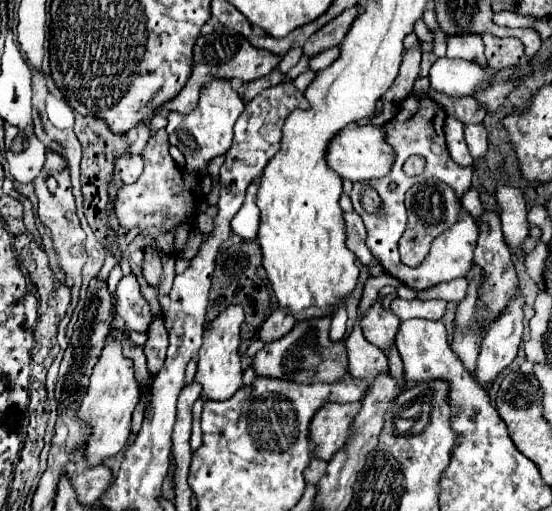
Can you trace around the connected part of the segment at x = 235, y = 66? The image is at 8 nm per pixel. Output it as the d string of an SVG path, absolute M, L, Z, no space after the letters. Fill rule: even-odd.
M217 28L215 32L207 34L207 36L199 36L199 40L195 42L195 52L193 52L193 70L191 70L191 78L187 80L187 84L183 86L183 90L169 100L167 104L163 104L165 112L179 112L179 114L189 114L199 100L199 90L203 84L217 80L217 78L239 78L243 82L251 82L257 80L265 74L269 74L277 64L281 62L281 56L273 56L267 50L259 50L255 46L251 46L241 34L235 34L227 28Z

